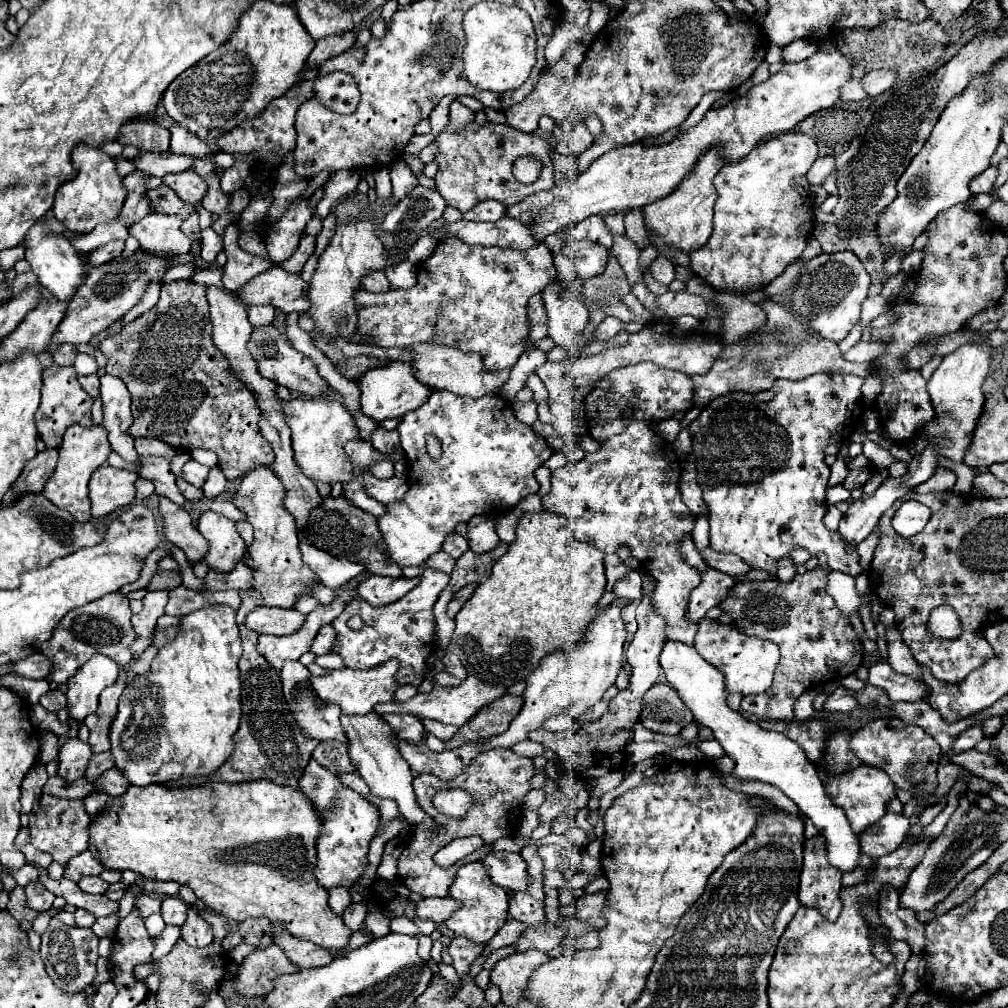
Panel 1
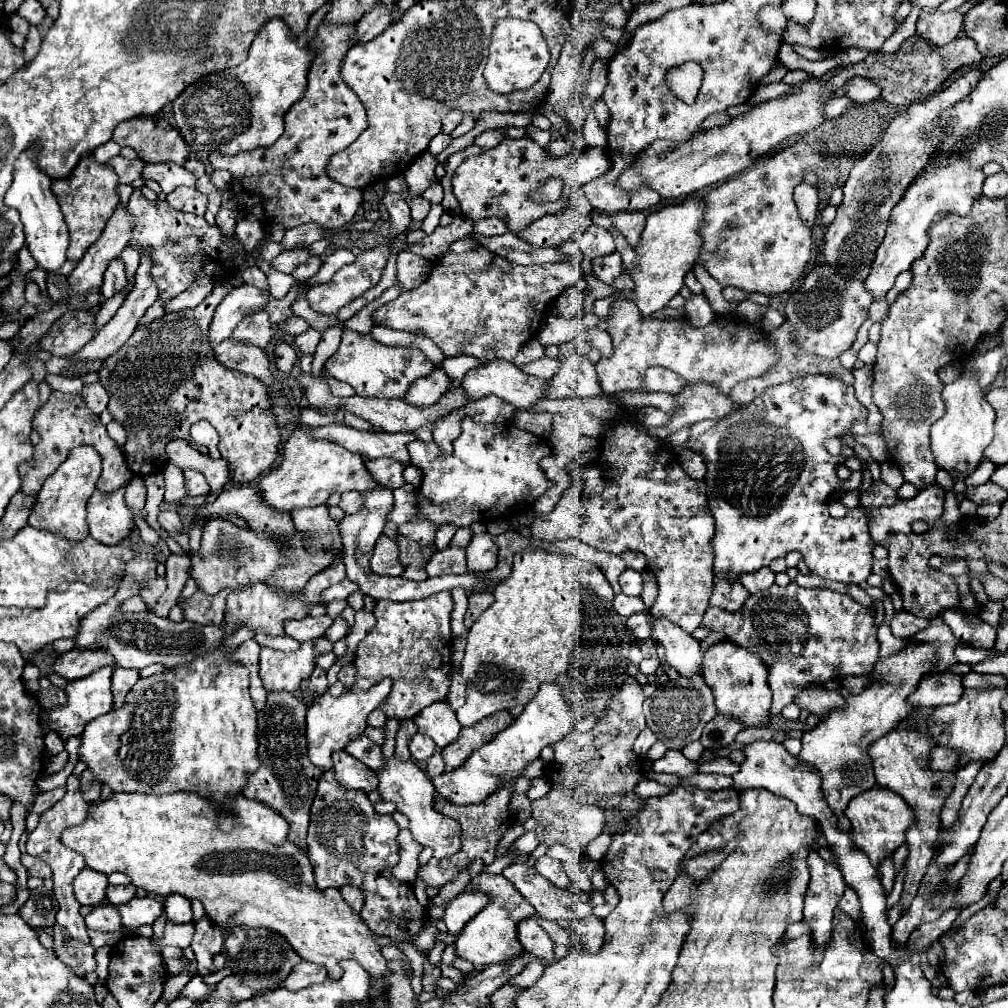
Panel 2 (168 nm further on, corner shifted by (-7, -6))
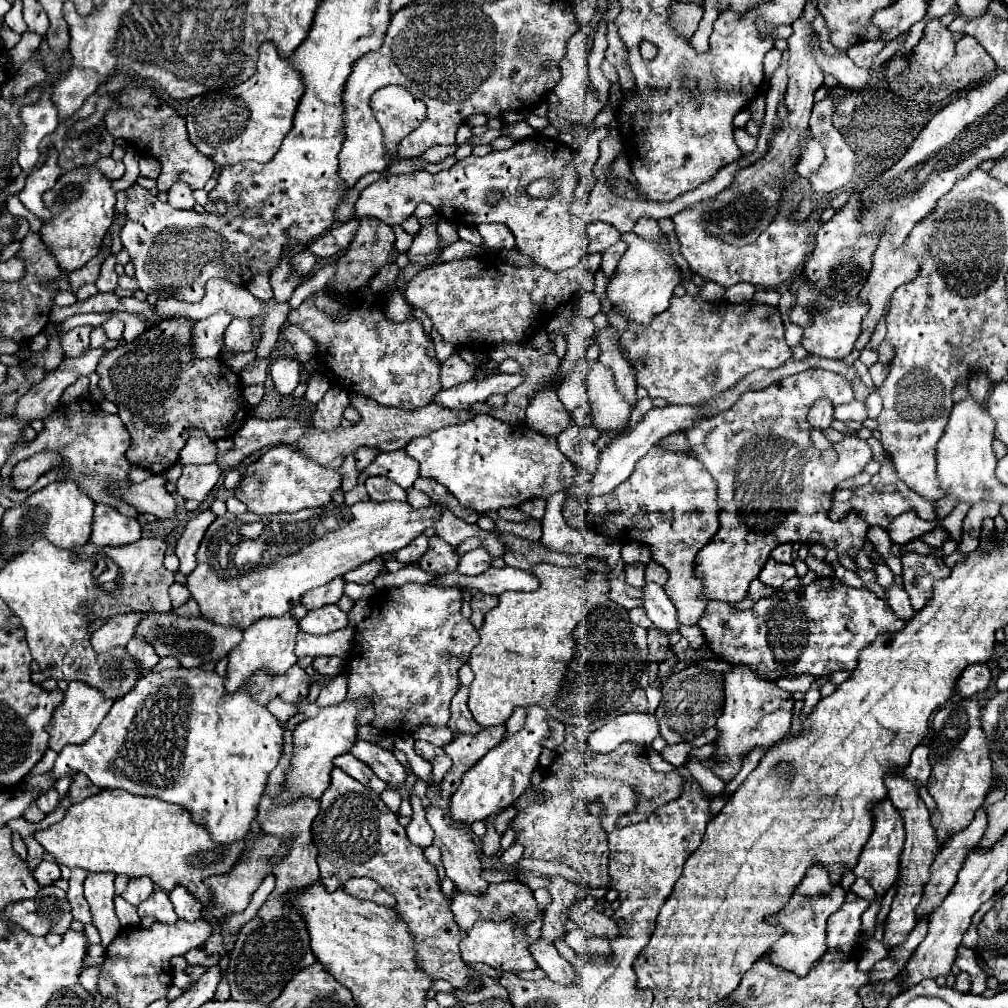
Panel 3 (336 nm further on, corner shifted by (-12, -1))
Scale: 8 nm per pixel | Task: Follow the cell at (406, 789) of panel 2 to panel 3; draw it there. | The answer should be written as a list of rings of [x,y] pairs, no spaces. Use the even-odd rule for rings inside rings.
[[[430,806],[426,810],[426,820],[434,830],[434,842],[432,844],[440,848],[442,862],[444,862],[444,868],[446,868],[446,876],[456,884],[456,890],[464,892],[464,894],[482,894],[488,888],[488,882],[484,878],[480,878],[482,864],[480,864],[478,850],[476,850],[472,836],[468,836],[468,832],[460,826],[450,826],[448,818],[444,816],[444,812],[440,808]]]

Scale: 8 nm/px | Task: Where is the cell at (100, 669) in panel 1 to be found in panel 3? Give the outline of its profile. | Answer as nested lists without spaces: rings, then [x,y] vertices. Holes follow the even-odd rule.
[[[70,682],[64,704],[54,712],[52,722],[48,724],[48,734],[50,734],[48,748],[52,748],[54,752],[60,752],[68,744],[84,744],[96,732],[96,728],[100,726],[104,716],[110,712],[112,704],[114,702],[104,700],[100,690],[86,686],[84,682]]]

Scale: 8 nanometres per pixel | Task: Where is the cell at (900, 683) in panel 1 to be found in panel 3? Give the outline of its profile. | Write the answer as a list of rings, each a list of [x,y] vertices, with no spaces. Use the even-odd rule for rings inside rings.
[[[972,664],[958,678],[956,692],[960,696],[974,696],[978,692],[984,692],[988,688],[990,680],[992,680],[992,672],[986,664]]]

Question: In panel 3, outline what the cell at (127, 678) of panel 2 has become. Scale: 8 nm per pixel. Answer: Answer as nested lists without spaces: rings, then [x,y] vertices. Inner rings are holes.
[[[136,636],[132,638],[132,642],[128,642],[126,648],[140,662],[142,672],[152,670],[158,664],[158,660],[160,660],[160,656],[156,654],[156,650],[152,650],[152,646],[148,646],[146,642],[140,642],[140,638],[136,638]]]

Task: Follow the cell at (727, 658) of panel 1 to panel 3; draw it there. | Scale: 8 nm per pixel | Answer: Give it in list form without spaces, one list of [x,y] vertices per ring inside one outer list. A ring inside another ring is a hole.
[[[732,666],[728,672],[724,672],[724,698],[724,710],[716,724],[718,736],[714,740],[716,748],[712,754],[716,766],[712,768],[712,772],[720,780],[730,782],[740,772],[742,760],[748,752],[756,748],[768,748],[790,732],[794,698],[792,694],[780,690],[772,682],[748,670],[748,666]]]

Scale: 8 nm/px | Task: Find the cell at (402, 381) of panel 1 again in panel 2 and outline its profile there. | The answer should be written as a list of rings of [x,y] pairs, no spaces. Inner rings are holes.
[[[433,369],[431,375],[425,375],[415,383],[411,383],[403,401],[413,407],[427,409],[439,401],[439,397],[447,391],[447,387],[449,387],[449,377],[445,375],[445,371]]]

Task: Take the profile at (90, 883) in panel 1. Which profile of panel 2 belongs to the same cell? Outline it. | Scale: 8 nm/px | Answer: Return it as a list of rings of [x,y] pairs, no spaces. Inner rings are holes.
[[[109,885],[107,887],[107,899],[113,905],[123,905],[133,897],[135,897],[135,887],[133,885],[119,885],[119,887]]]

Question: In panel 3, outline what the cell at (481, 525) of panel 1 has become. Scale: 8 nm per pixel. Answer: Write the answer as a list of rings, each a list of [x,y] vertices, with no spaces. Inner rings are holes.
[[[474,548],[460,558],[458,572],[464,574],[464,576],[484,574],[484,570],[490,568],[490,560],[492,560],[492,556],[484,548]]]

